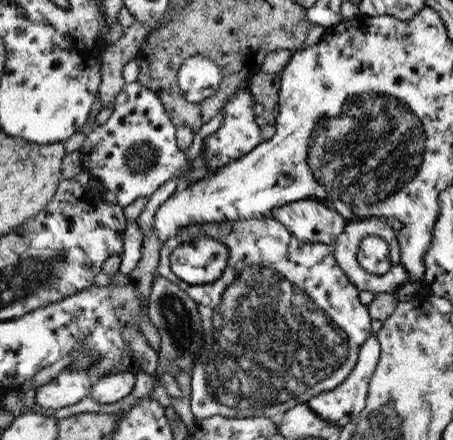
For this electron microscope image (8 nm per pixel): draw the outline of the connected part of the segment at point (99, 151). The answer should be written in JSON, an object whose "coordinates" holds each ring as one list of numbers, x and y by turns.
{"coordinates":[[134,81,129,84,124,83,121,92,117,94,114,100,113,113,105,123,95,124,93,130,91,130,87,138,85,138,83,141,83,145,81,145,79,151,82,158,82,164,88,174,103,183,109,192,113,192,113,194,115,194,115,198,117,198,117,205,119,207,125,208,128,204,135,202,137,198,150,198,153,192,155,192,155,190,157,190,162,184,165,184,169,178,179,178,179,188,187,186,185,185,185,180,189,180,189,178,191,178,191,161,187,161,187,150,181,151,177,147,177,141,175,140,176,126,171,122,169,115,165,110,165,106,163,106,163,102,161,102,161,98,157,97,157,94,155,94,153,90,149,90,149,88,143,88,139,82]]}

